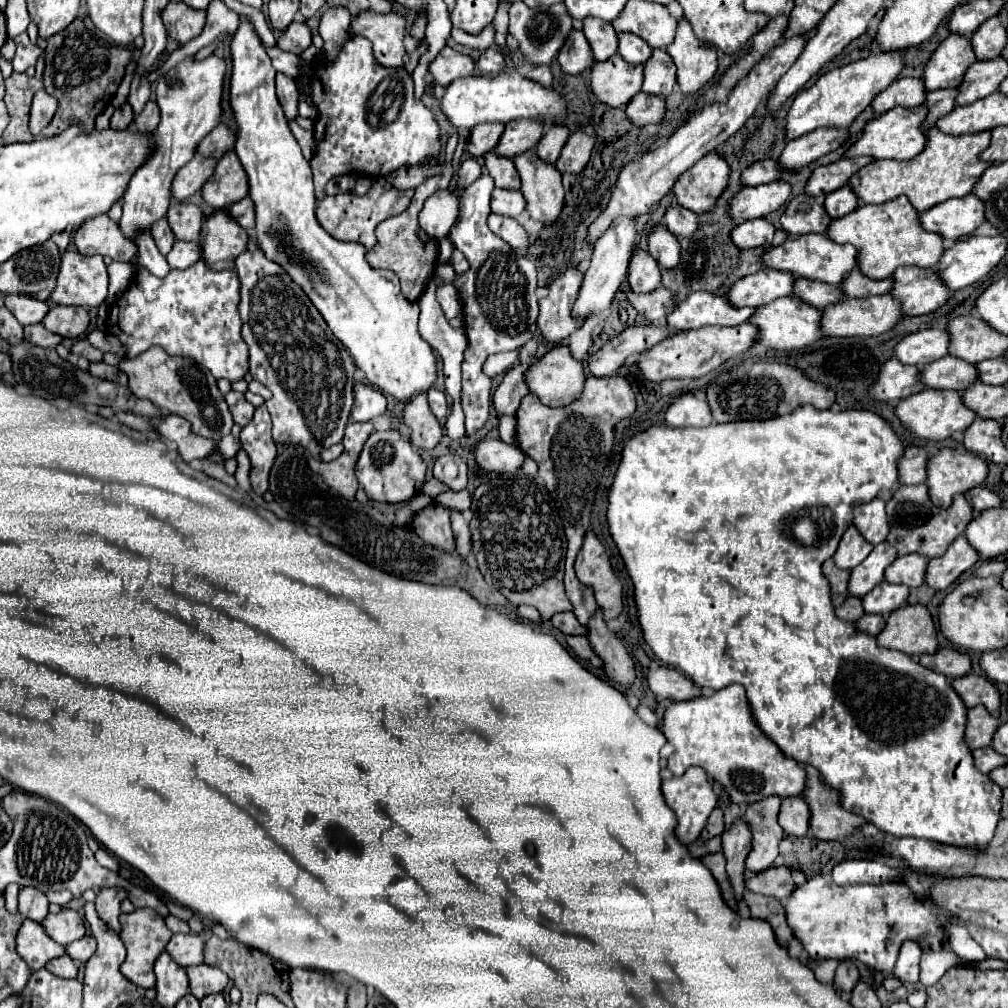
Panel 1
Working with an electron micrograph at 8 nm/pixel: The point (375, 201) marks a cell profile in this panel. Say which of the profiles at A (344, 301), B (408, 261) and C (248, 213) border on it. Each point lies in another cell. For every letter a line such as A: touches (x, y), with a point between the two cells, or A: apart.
A: touches (332, 235)
B: touches (390, 216)
C: apart

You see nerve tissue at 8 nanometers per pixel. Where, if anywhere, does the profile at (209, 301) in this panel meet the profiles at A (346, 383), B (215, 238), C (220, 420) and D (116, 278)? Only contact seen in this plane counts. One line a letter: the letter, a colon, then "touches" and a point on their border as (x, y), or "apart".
A: touches (241, 319)
B: touches (213, 269)
C: touches (177, 355)
D: touches (127, 287)

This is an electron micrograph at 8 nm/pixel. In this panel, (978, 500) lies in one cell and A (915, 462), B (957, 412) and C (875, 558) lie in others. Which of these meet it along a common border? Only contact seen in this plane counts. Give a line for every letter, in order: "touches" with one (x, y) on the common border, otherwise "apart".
A: apart
B: apart
C: apart

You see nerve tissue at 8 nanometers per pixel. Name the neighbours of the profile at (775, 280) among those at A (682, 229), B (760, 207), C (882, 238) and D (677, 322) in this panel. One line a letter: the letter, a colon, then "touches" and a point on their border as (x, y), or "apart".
A: apart
B: apart
C: apart
D: touches (738, 307)

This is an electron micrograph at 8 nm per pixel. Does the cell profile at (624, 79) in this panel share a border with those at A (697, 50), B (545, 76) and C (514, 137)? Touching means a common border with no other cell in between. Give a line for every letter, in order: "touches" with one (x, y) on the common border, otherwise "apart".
A: apart
B: apart
C: apart

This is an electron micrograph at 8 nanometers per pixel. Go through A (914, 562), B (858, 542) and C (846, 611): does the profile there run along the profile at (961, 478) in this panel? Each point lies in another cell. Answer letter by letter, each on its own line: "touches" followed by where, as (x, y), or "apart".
A: apart
B: apart
C: apart

